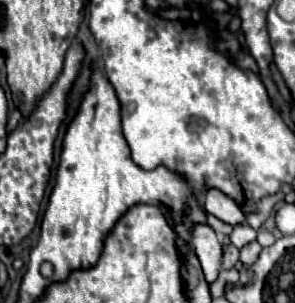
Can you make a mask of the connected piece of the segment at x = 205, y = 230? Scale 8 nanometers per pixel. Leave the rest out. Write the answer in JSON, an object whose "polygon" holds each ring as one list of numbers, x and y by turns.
{"polygon":[[199,224,193,230,191,244,195,248,197,258,201,260,205,280,211,284,217,278,219,270,221,270,221,244,219,244,219,238,213,232,211,226]]}

